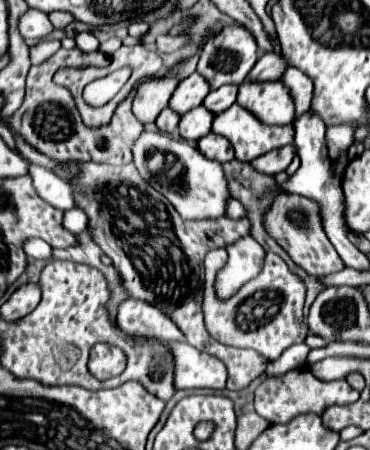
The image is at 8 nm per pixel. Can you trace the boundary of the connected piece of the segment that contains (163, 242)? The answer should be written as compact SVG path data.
M77 161L77 167L79 173L69 179L77 207L87 213L91 239L113 261L129 297L159 307L185 333L189 345L221 359L229 371L229 391L241 391L263 375L269 359L255 349L221 345L207 331L203 321L203 257L211 249L227 247L245 237L251 229L249 219L235 221L221 217L221 221L181 221L173 205L139 175L135 163L113 167L107 163Z

